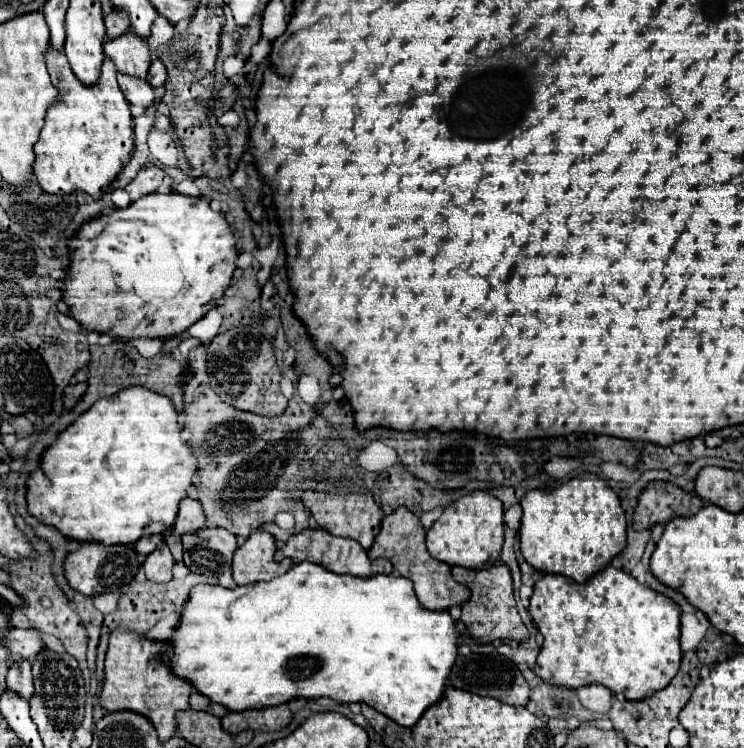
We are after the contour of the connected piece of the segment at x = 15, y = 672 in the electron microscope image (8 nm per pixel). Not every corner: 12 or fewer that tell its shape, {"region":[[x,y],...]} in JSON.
{"region":[[15,661],[7,671],[7,687],[23,699],[33,693],[31,663]]}

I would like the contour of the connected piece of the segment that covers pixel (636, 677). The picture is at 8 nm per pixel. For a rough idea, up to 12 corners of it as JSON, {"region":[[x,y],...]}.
{"region":[[611,565],[545,575],[535,675],[639,701],[679,671],[679,607]]}

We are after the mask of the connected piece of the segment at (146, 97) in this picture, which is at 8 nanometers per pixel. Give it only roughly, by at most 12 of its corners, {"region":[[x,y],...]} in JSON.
{"region":[[117,73],[117,83],[131,105],[155,103],[145,79]]}

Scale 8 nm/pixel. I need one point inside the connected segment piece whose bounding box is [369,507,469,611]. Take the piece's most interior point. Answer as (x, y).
(401, 540)

